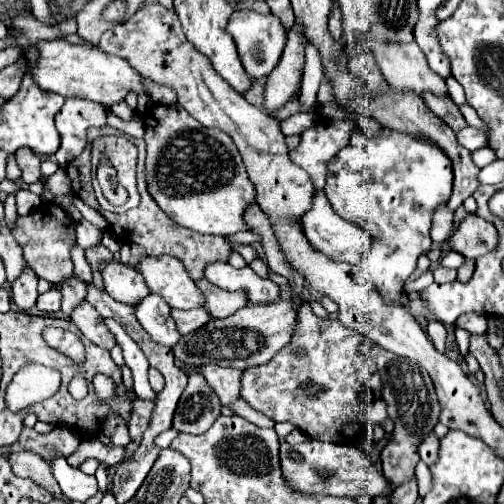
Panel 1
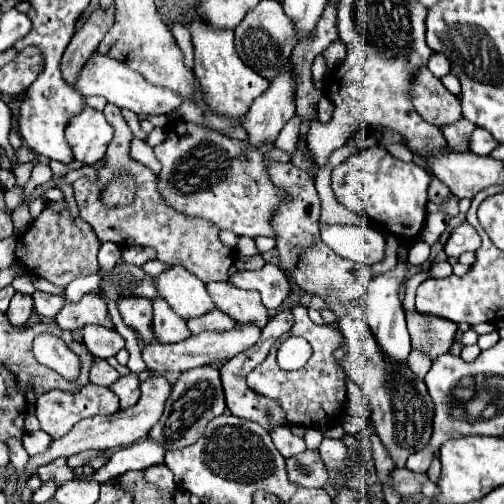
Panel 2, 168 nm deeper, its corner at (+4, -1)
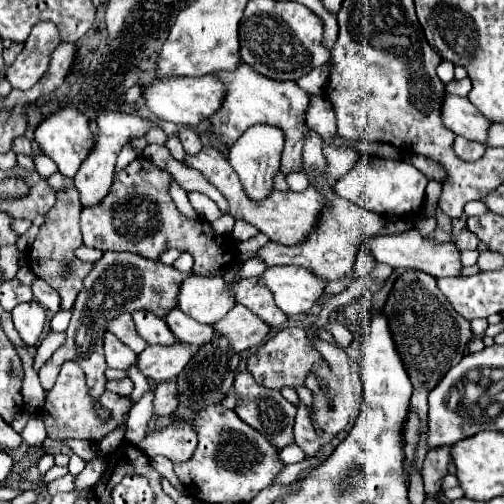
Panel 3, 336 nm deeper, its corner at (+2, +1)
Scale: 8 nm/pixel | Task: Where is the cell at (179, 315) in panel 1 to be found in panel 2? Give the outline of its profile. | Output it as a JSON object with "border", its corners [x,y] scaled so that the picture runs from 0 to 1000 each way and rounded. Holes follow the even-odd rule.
{"border":[[[421,613],[421,617],[413,617],[413,625],[373,633],[369,645],[373,645],[377,661],[401,661],[401,657],[448,657],[448,653],[460,653],[468,641],[464,641],[464,633],[452,633],[448,621]]]}

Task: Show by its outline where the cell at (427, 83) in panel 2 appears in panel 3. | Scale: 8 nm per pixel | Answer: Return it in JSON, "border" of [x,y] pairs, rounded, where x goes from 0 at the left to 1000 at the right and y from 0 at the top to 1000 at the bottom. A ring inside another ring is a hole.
{"border":[[[885,185],[881,208],[877,208],[877,240],[905,268],[917,268],[933,280],[948,280],[964,288],[964,264],[968,264],[972,240],[956,232],[956,224],[925,192]]]}

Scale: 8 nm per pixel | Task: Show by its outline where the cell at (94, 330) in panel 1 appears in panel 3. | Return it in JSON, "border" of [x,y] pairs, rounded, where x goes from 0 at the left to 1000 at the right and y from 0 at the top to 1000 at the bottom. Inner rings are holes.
{"border":[[[210,661],[210,673],[206,673],[206,696],[210,696],[210,720],[214,728],[222,732],[258,732],[266,720],[270,720],[270,704],[234,673],[226,669],[222,661]]]}

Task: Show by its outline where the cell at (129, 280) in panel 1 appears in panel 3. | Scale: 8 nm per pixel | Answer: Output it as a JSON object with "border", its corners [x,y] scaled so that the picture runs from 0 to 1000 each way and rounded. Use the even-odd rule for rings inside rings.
{"border":[[[266,617],[262,621],[266,641],[270,641],[270,657],[282,673],[294,677],[294,685],[341,685],[353,681],[353,673],[345,669],[345,661],[337,661],[329,637],[321,637],[317,629],[290,621],[290,617]]]}

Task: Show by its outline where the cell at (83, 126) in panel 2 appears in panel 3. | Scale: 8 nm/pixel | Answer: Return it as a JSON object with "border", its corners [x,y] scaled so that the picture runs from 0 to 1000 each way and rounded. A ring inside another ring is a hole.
{"border":[[[202,224],[194,236],[194,264],[187,268],[187,296],[179,300],[179,308],[167,315],[159,339],[151,343],[147,351],[147,367],[159,383],[159,403],[163,411],[183,411],[183,407],[194,407],[210,383],[218,379],[218,367],[222,367],[222,355],[226,355],[226,331],[230,331],[230,315],[234,315],[234,304],[238,296],[274,276],[274,272],[290,272],[290,264],[306,252],[313,252],[310,240],[298,240],[298,236],[282,236],[278,228],[258,228],[258,224]]]}

